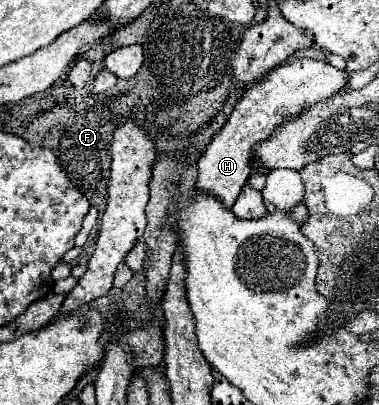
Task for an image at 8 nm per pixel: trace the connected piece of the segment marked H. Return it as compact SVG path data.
M297 60L293 64L285 64L277 70L273 70L267 80L253 84L243 98L235 104L233 112L227 118L227 124L213 136L213 140L207 144L205 152L201 154L197 168L197 188L203 192L217 194L225 208L231 208L241 194L243 186L247 184L247 178L251 176L251 158L253 158L253 146L261 140L267 140L273 130L285 120L289 114L299 114L303 108L309 108L315 102L321 102L335 92L339 92L347 82L347 72L341 72L333 68L327 62L319 60Z

